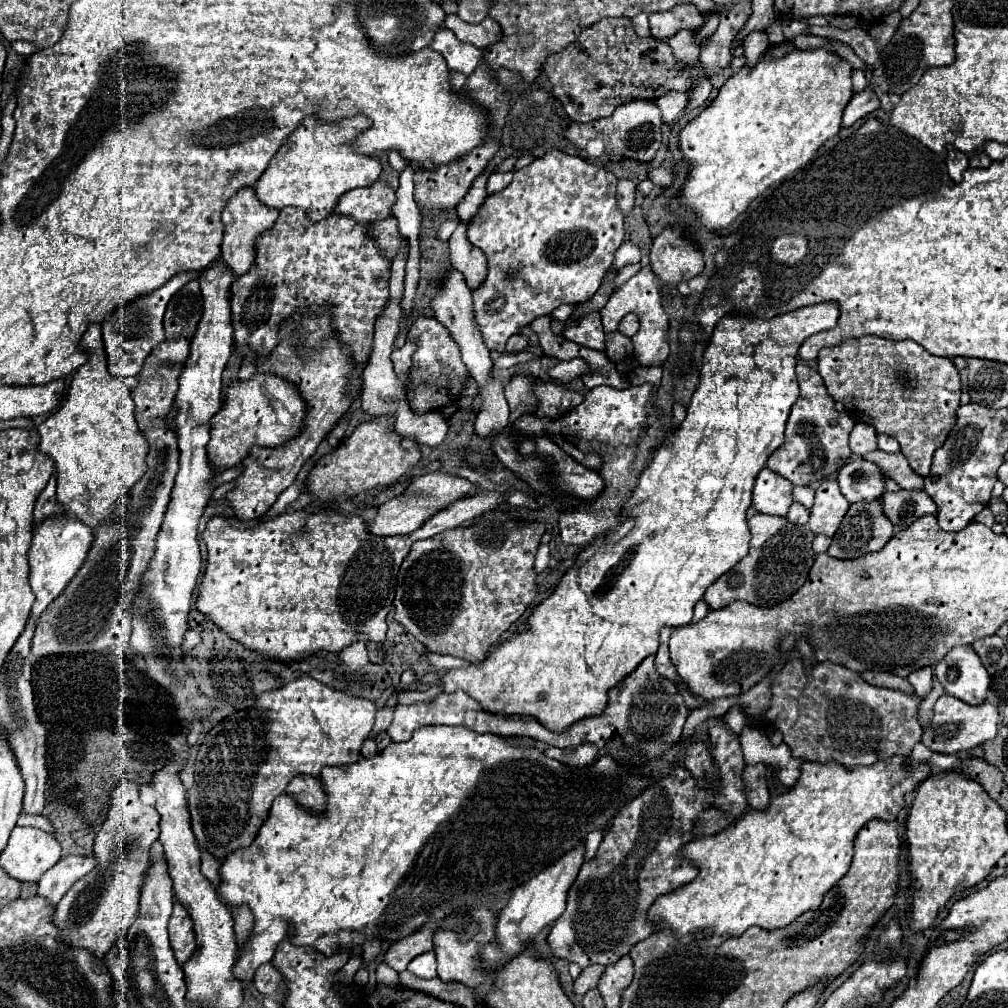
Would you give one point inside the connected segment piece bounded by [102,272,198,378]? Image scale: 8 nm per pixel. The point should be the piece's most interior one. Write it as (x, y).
(129, 335)

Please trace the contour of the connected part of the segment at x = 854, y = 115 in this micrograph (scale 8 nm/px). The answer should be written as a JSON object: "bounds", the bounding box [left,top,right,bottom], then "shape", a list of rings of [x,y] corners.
{"bounds":[842,88,880,128],"shape":[[[864,88],[862,92],[854,94],[854,98],[848,102],[848,106],[844,110],[844,122],[842,122],[842,126],[848,128],[856,120],[864,118],[866,114],[870,114],[870,112],[874,112],[878,108],[880,108],[880,100],[878,100],[876,92],[872,88]]]}

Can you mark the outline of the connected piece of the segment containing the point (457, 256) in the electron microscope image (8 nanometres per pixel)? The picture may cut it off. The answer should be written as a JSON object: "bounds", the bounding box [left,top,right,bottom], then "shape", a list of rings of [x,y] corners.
{"bounds":[448,224,486,290],"shape":[[[460,224],[448,240],[450,244],[450,262],[464,274],[464,280],[470,290],[476,290],[486,278],[486,256],[482,250],[474,248],[466,238],[466,224]]]}

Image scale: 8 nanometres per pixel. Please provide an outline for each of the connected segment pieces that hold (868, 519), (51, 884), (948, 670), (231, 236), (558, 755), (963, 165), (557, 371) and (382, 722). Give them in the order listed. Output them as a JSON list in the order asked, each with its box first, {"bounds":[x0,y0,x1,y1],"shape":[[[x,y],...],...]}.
[{"bounds":[828,500,894,560],"shape":[[[880,500],[856,502],[844,516],[838,532],[832,536],[828,554],[832,558],[854,560],[878,552],[892,538],[894,526],[886,520]]]},{"bounds":[38,856,94,904],"shape":[[[66,856],[38,882],[38,894],[44,896],[50,904],[58,904],[60,898],[72,888],[76,880],[82,878],[94,866],[94,858],[86,856]]]},{"bounds":[936,646,990,706],"shape":[[[970,646],[952,648],[936,664],[936,674],[946,694],[956,696],[972,706],[986,702],[990,676]]]},{"bounds":[222,186,280,274],"shape":[[[244,186],[240,188],[226,204],[224,212],[222,212],[222,224],[224,224],[224,242],[222,242],[222,260],[224,264],[228,264],[236,274],[248,272],[254,258],[256,258],[256,238],[262,236],[266,230],[270,230],[274,226],[274,220],[278,218],[280,210],[266,206],[264,202],[258,200],[254,186]]]},{"bounds":[544,744,596,768],"shape":[[[582,744],[582,746],[574,746],[574,748],[556,748],[556,746],[548,746],[544,752],[548,758],[554,758],[570,768],[582,768],[588,766],[596,760],[596,750],[592,744]]]},{"bounds":[946,146,968,182],"shape":[[[950,146],[948,158],[946,158],[946,168],[948,168],[948,174],[954,182],[962,180],[962,172],[968,168],[968,156],[964,152],[960,152],[958,148]]]},{"bounds":[550,358,588,382],"shape":[[[572,358],[568,362],[560,362],[550,370],[550,378],[556,382],[572,382],[578,376],[588,374],[588,364],[582,358]]]},{"bounds":[370,706,394,738],"shape":[[[384,706],[384,708],[380,708],[376,712],[376,724],[374,724],[372,732],[370,732],[370,738],[376,738],[380,732],[384,732],[390,726],[392,714],[394,714],[394,708],[388,708],[388,706]]]}]

